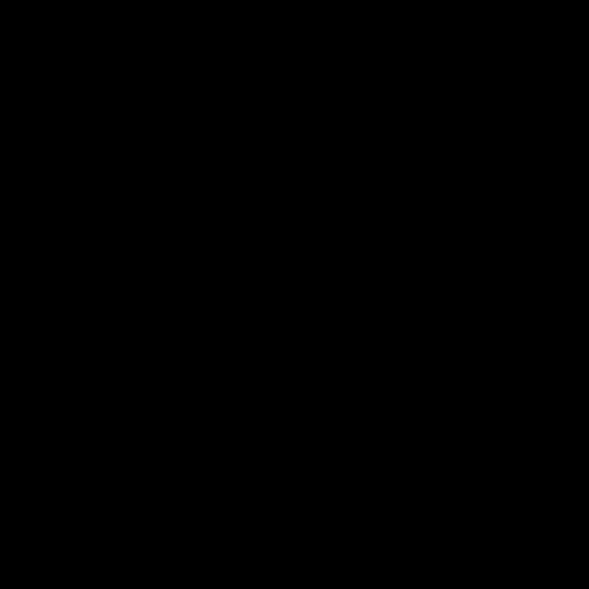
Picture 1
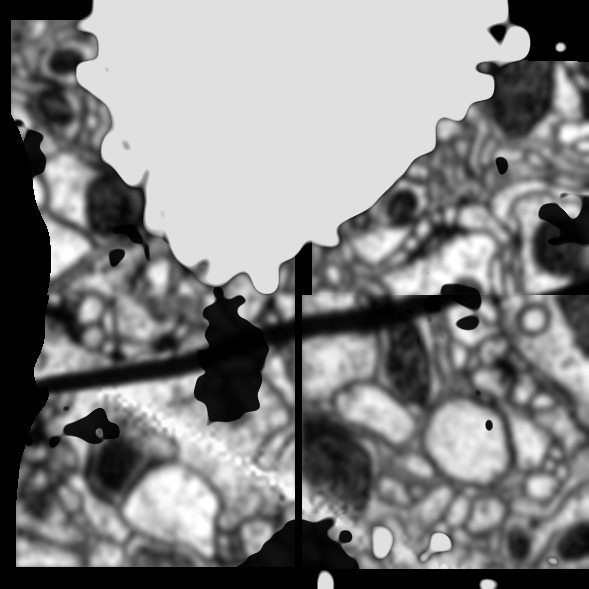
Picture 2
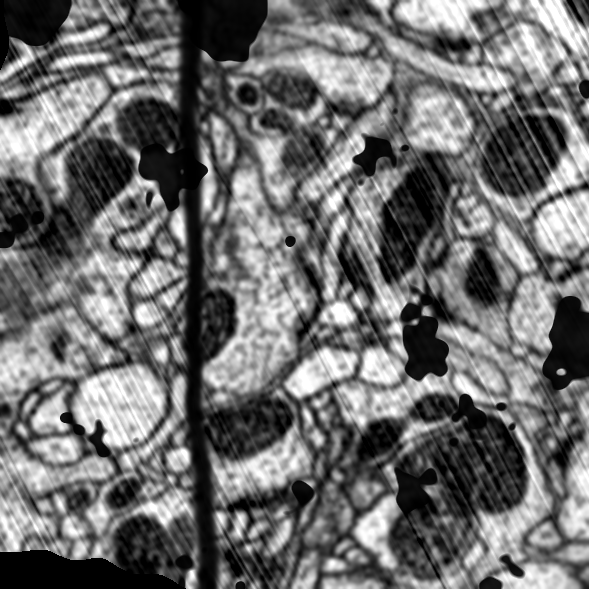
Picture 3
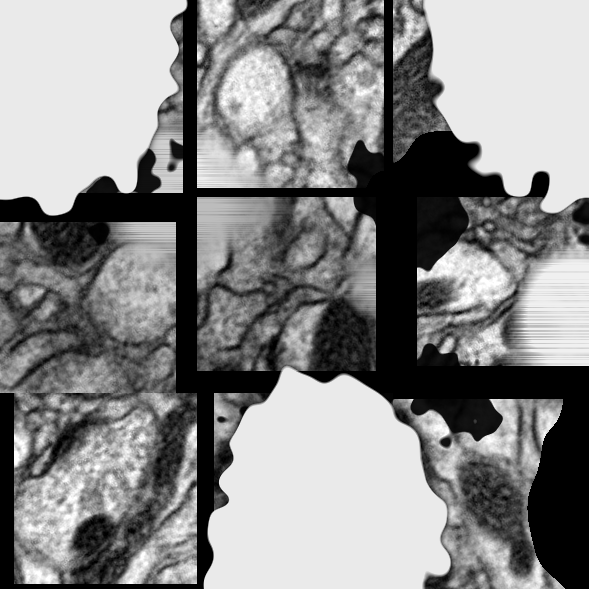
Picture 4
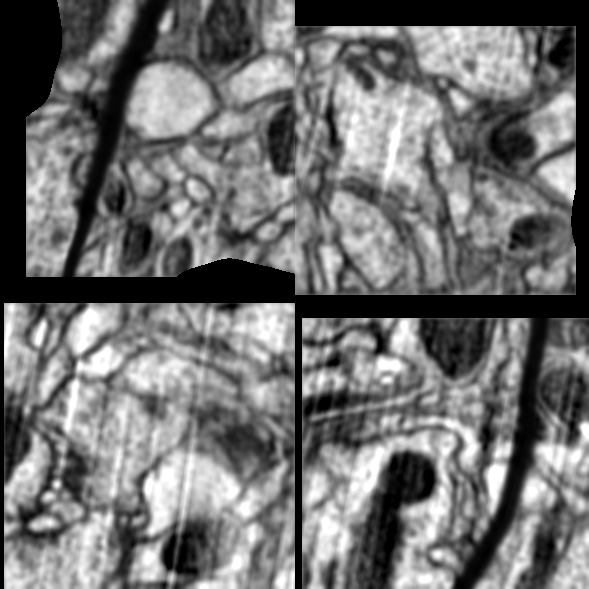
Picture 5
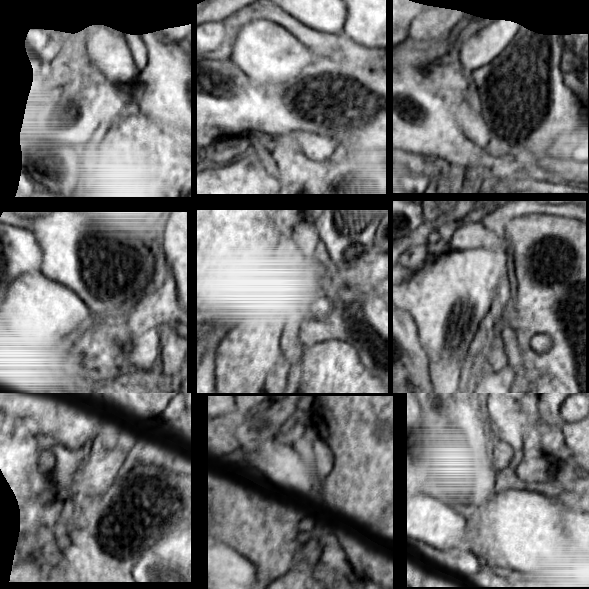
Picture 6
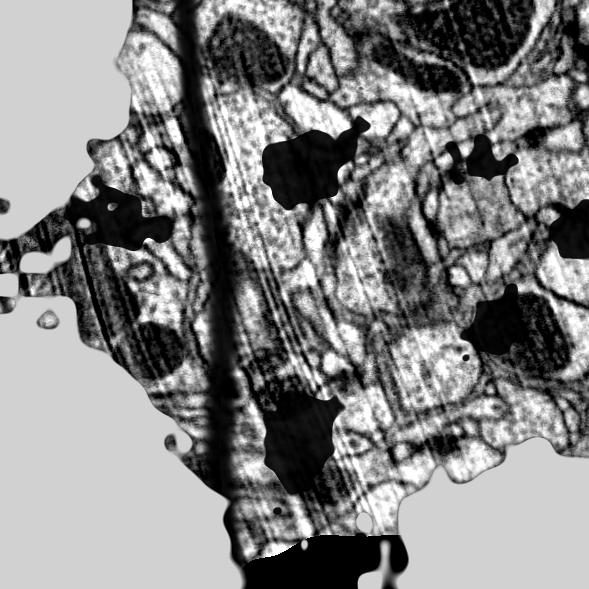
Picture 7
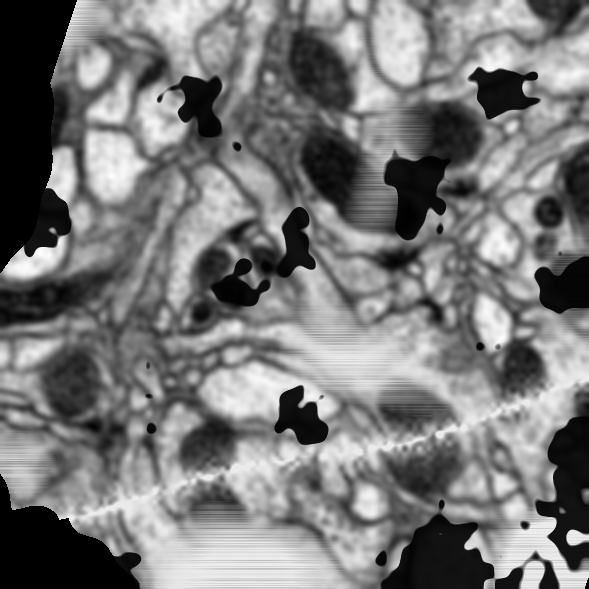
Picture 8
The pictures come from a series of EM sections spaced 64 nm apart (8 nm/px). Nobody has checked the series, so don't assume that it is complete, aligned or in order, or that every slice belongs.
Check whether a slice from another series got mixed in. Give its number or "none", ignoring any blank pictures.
none

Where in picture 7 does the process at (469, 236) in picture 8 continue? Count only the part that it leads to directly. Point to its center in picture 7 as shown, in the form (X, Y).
(402, 129)

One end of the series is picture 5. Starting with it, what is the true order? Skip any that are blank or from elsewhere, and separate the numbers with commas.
5, 2, 6, 4, 7, 3, 8

